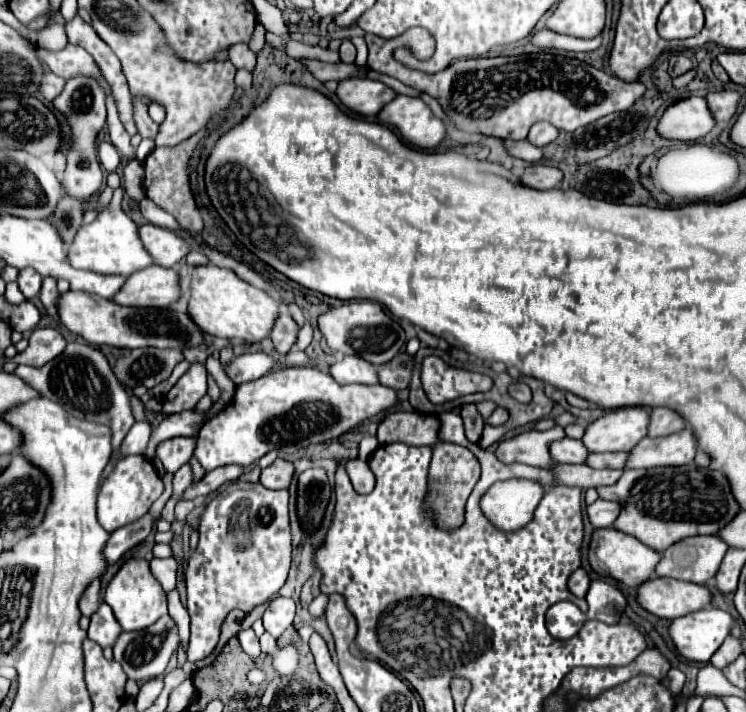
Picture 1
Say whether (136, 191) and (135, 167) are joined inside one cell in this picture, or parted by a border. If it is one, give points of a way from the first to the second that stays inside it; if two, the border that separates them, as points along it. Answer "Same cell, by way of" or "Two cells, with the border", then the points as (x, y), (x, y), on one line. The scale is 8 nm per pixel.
Same cell, by way of (132, 179)

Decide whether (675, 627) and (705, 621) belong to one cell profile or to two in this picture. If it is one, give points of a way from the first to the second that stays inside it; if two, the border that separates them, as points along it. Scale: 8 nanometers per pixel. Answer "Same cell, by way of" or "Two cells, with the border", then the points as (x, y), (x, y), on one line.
Same cell, by way of (692, 631)

